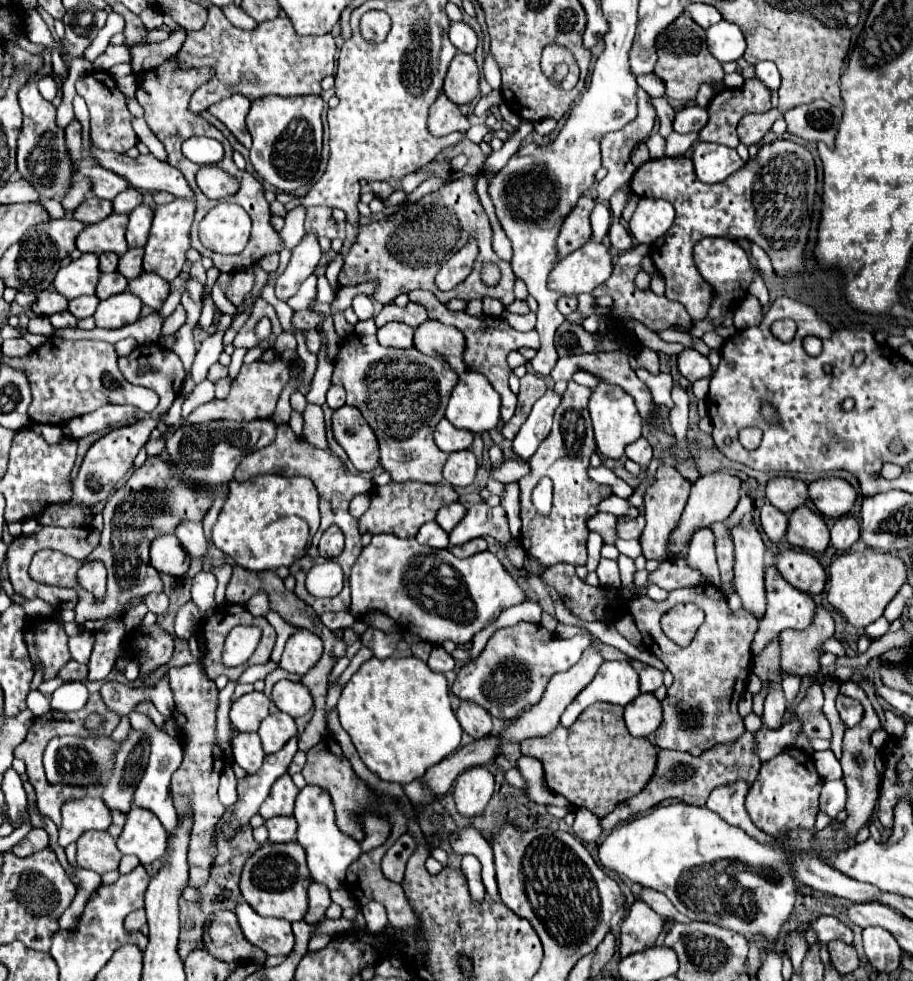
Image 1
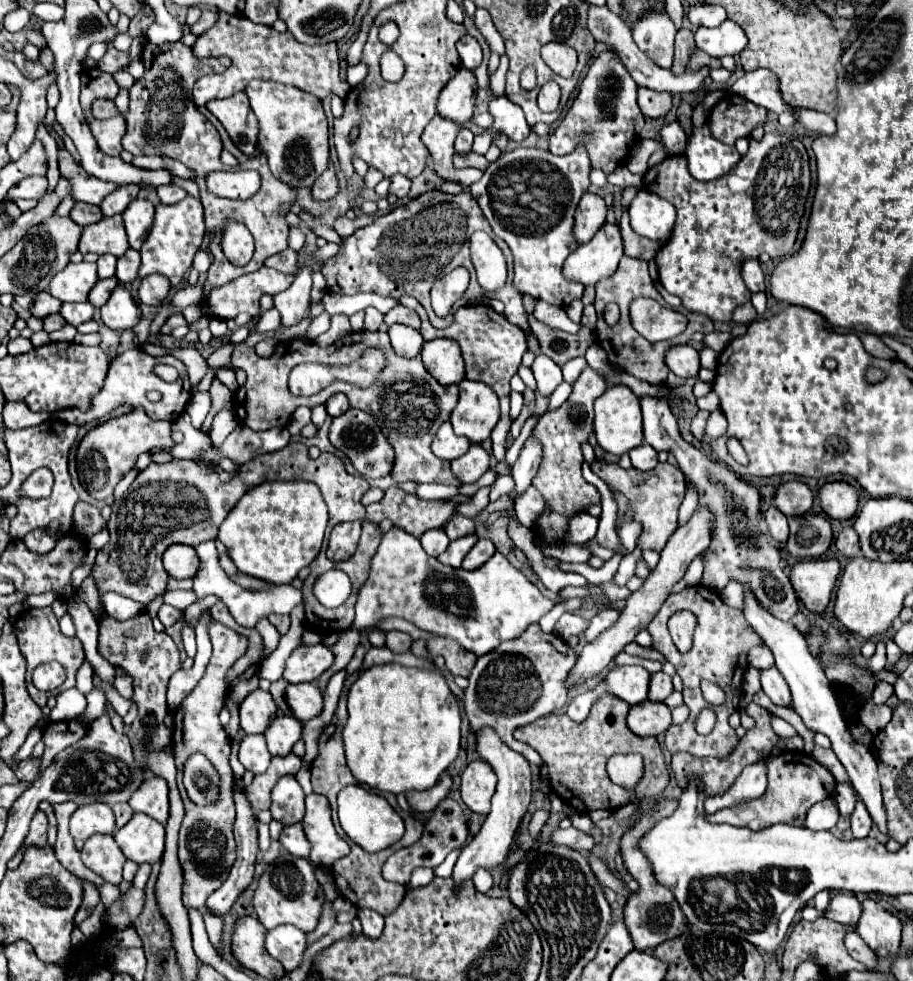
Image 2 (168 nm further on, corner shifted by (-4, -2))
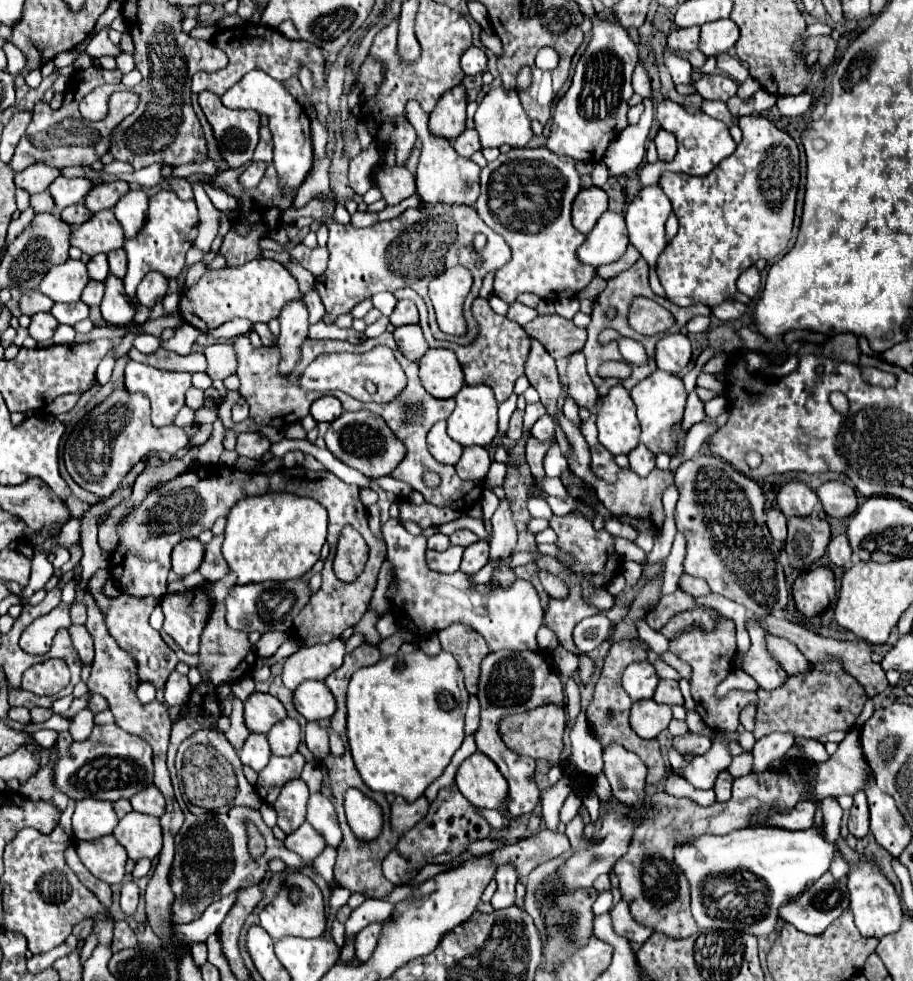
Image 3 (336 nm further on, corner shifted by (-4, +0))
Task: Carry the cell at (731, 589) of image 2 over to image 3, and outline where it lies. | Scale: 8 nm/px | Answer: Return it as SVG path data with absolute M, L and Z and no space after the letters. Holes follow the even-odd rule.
M750 620L746 628L750 634L750 650L744 656L742 670L746 674L750 674L758 682L758 686L762 686L764 690L770 692L770 690L782 686L782 682L786 680L788 674L770 656L768 646L766 646L766 638L764 638L764 630L760 628L760 624L756 620Z

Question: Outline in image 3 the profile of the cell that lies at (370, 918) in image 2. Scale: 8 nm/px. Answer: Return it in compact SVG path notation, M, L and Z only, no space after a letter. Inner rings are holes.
M374 922L374 924L370 924L366 930L358 932L356 942L354 942L356 960L366 962L366 960L372 956L374 948L376 948L376 942L378 942L378 936L380 936L380 924L378 924L378 922Z

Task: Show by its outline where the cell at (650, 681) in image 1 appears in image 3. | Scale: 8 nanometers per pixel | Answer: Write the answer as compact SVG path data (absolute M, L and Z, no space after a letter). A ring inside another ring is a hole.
M662 680L654 692L654 700L658 704L668 704L668 706L674 706L674 704L682 704L684 698L682 698L682 692L678 688L678 682L676 680Z

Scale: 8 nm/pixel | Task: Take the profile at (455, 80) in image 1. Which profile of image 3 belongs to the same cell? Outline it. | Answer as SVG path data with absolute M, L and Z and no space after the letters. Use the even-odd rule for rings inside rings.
M462 86L452 88L446 92L436 108L430 114L428 128L434 136L442 136L446 140L454 140L464 132L466 122L466 92Z

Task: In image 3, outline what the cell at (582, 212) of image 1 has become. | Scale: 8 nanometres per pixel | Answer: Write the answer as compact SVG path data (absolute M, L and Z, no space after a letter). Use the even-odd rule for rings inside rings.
M596 186L582 188L582 192L574 200L572 224L582 234L588 234L606 210L608 210L608 196L602 188Z

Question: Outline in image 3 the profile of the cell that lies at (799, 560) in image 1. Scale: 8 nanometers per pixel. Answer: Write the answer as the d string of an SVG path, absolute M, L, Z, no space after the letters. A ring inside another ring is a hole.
M812 566L808 572L802 572L792 586L794 604L806 618L820 616L830 606L834 596L836 584L828 566Z

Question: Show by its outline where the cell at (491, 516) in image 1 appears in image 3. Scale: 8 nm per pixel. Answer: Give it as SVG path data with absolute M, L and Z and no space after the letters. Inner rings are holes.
M450 546L446 552L428 550L426 552L426 562L428 562L430 570L442 572L442 574L454 574L460 568L462 552L464 552L462 546Z

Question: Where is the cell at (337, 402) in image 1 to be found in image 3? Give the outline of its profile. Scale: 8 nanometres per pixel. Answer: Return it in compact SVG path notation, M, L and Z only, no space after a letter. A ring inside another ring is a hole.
M322 396L310 406L310 416L316 422L332 422L342 414L342 404L334 396Z

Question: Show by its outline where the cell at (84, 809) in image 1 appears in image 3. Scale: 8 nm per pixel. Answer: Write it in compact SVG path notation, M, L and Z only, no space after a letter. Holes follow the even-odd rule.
M78 800L72 816L72 830L78 840L96 840L112 834L118 824L118 816L110 802L104 800Z

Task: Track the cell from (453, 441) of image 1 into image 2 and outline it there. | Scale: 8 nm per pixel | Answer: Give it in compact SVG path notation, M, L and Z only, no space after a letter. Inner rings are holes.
M444 422L432 442L432 452L442 458L442 460L454 460L462 454L466 454L466 450L470 448L470 440L460 438L458 434L454 434L450 422Z

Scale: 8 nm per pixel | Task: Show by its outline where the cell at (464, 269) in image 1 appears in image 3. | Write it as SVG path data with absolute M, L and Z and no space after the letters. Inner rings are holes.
M448 268L430 282L430 300L436 310L438 326L444 334L464 336L468 324L464 320L464 298L472 288L472 276L466 268Z

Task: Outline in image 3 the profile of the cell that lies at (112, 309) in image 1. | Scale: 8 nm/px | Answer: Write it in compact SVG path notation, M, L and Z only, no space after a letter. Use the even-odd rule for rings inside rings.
M108 274L104 286L106 286L106 292L104 292L104 300L100 304L102 318L112 326L128 326L134 316L134 306L130 304L130 300L124 294L122 280Z

